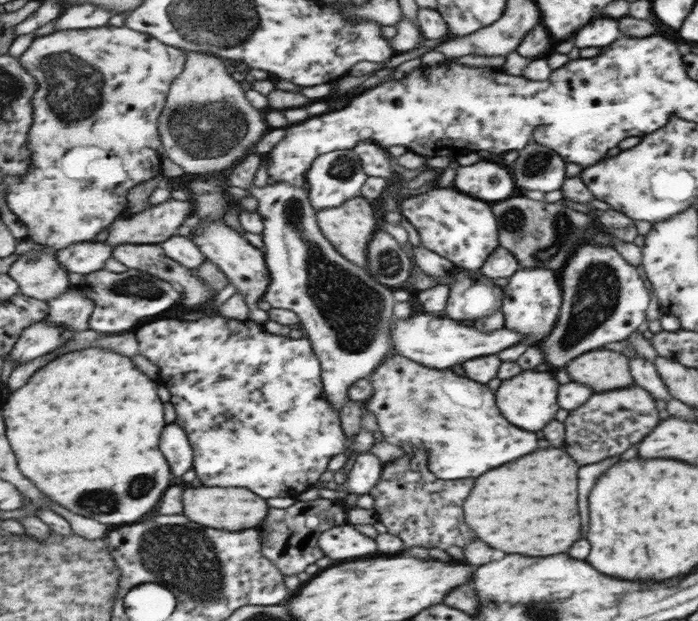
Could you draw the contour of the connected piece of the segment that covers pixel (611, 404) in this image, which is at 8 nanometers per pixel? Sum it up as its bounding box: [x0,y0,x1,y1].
[563,384,658,466]

